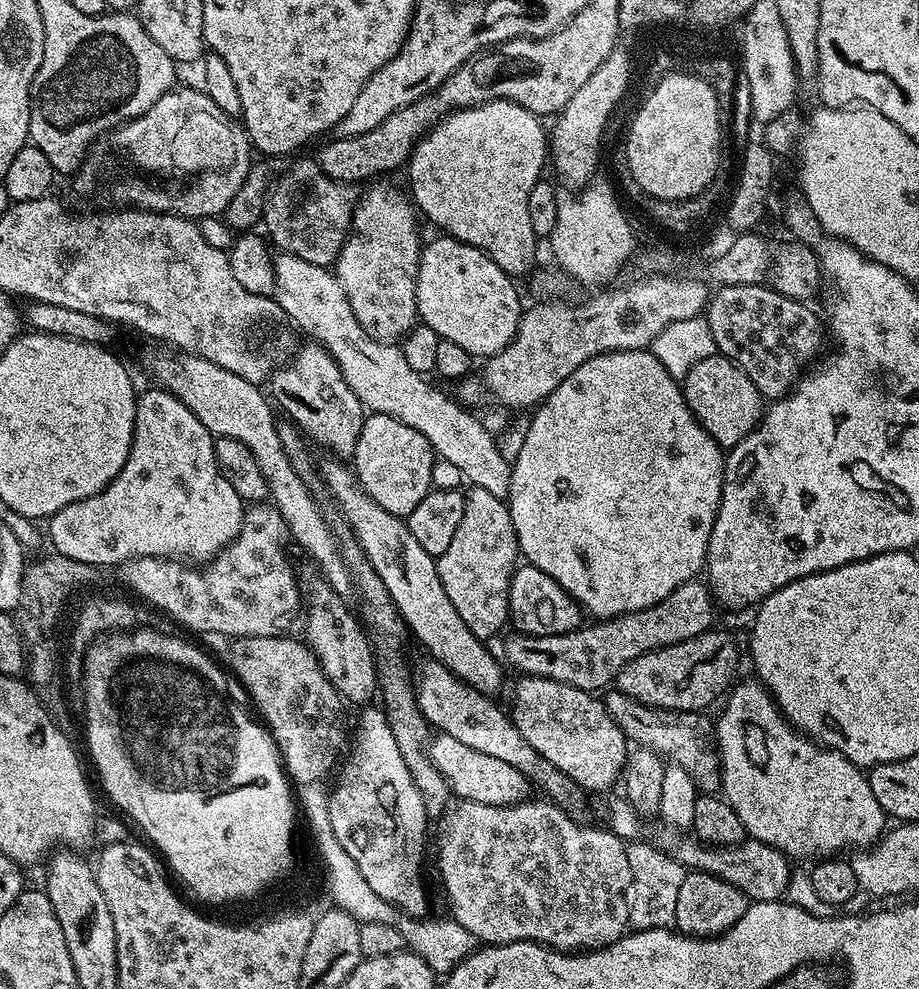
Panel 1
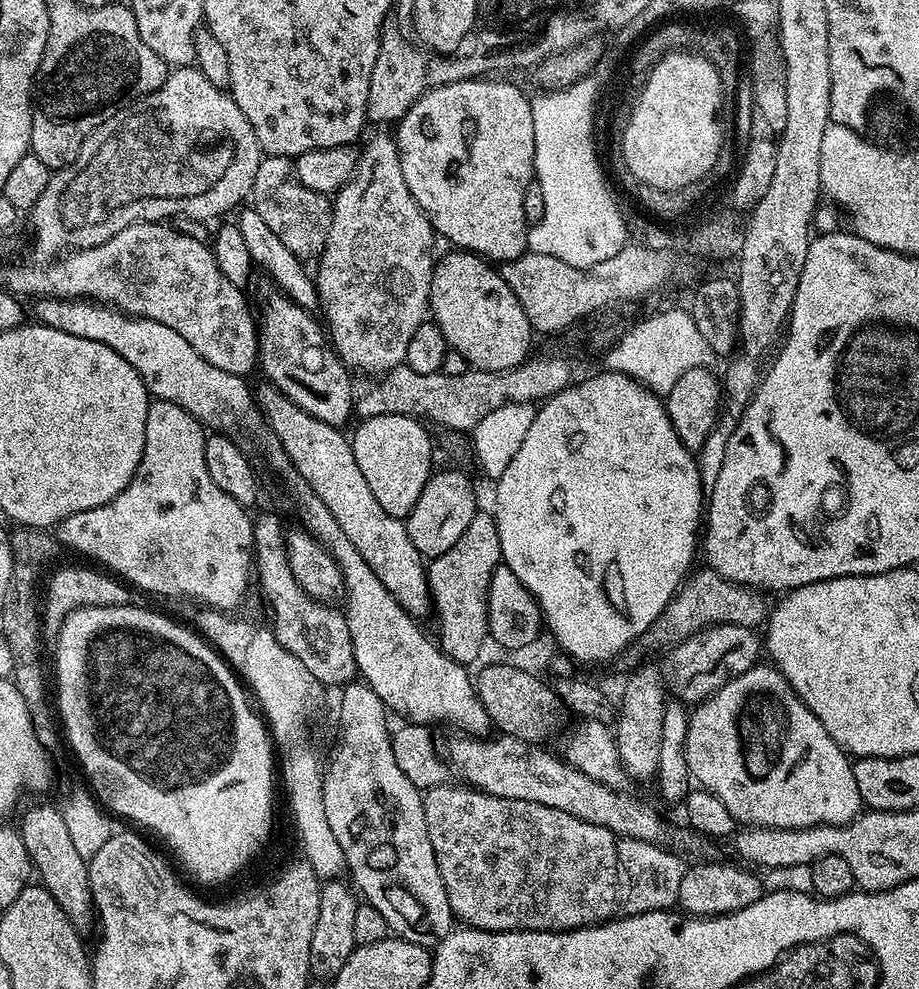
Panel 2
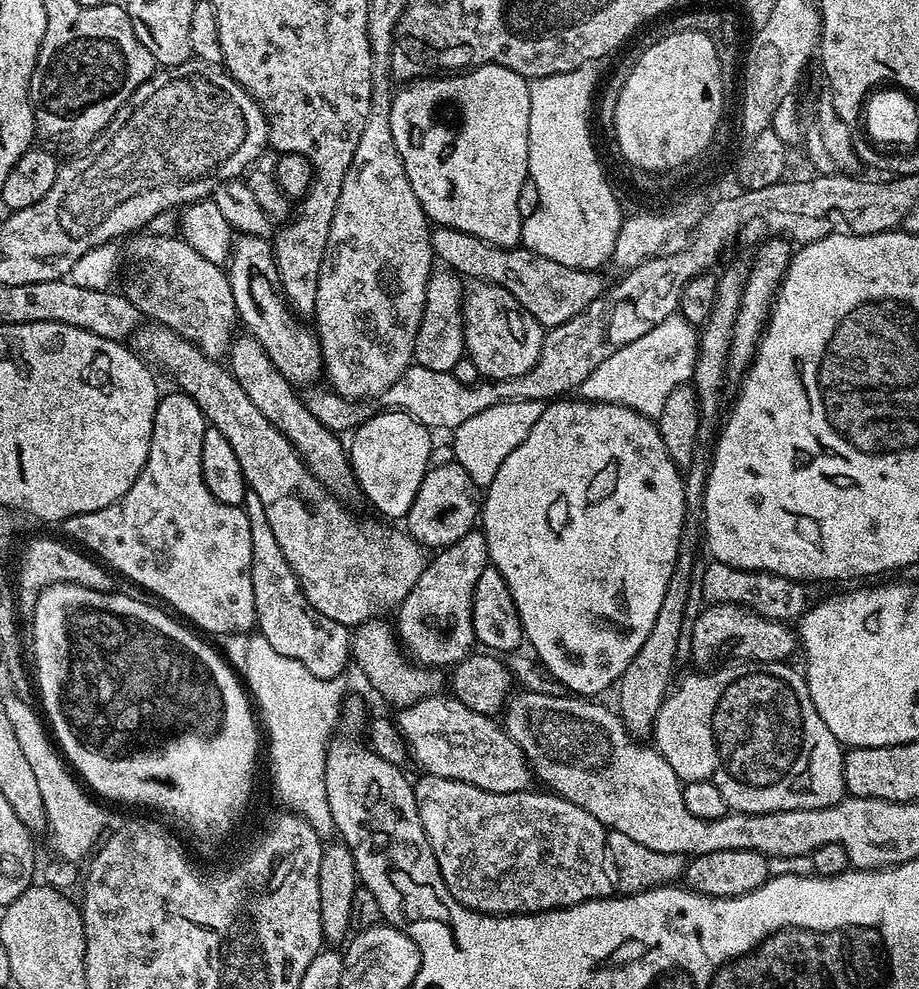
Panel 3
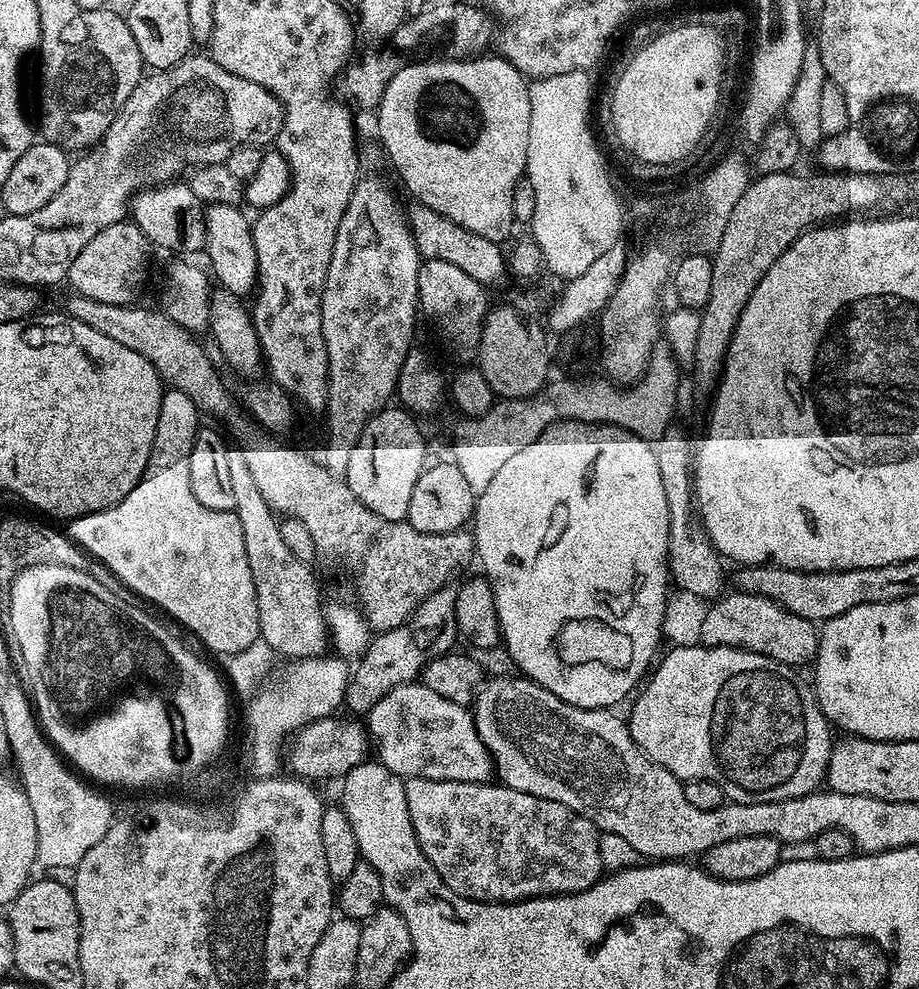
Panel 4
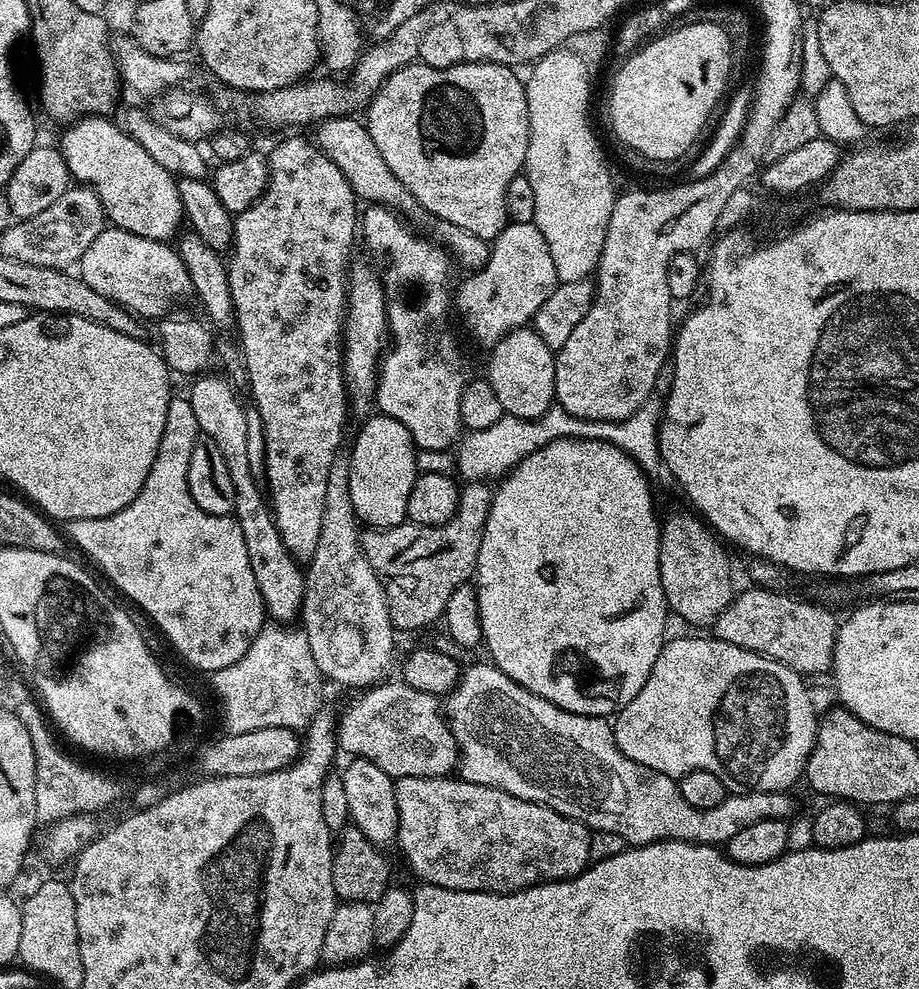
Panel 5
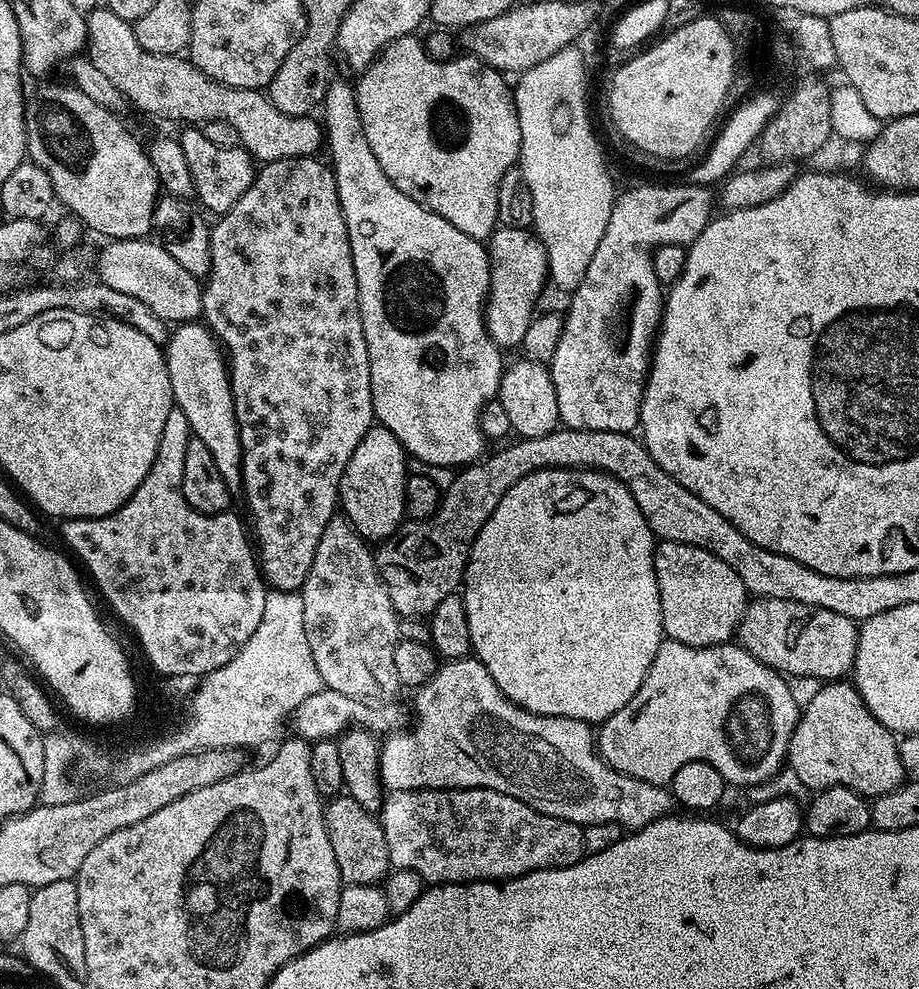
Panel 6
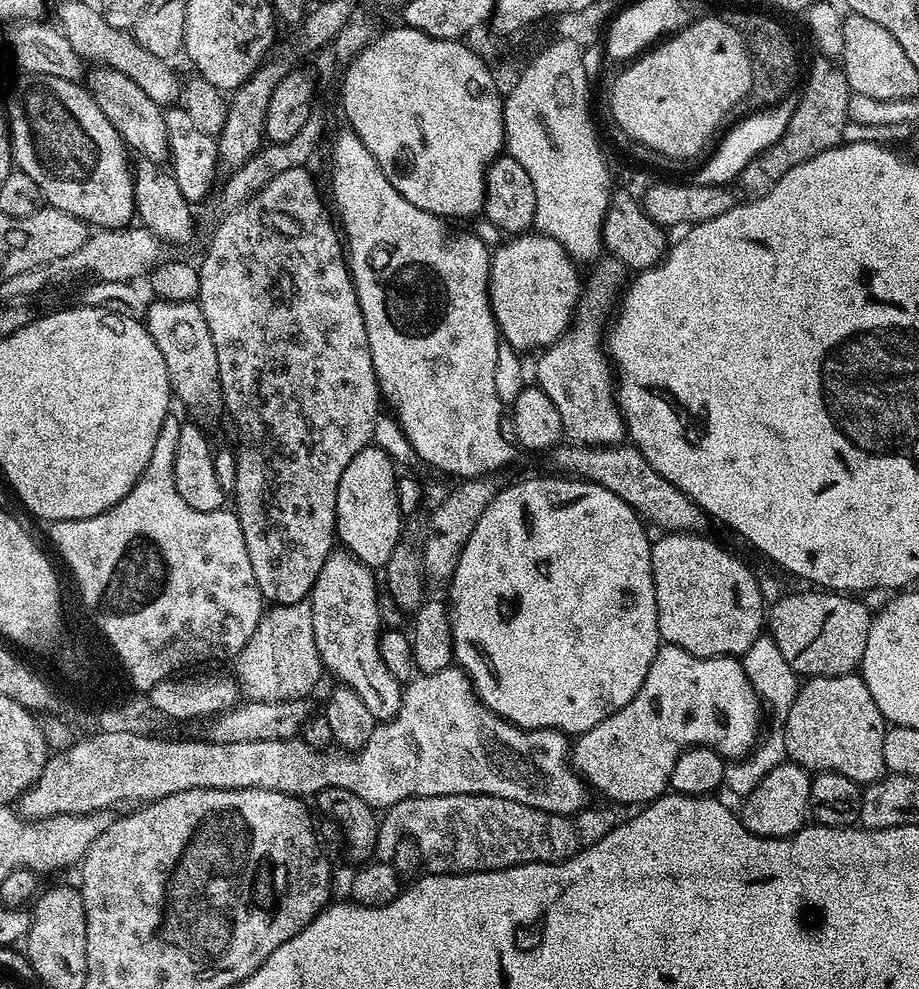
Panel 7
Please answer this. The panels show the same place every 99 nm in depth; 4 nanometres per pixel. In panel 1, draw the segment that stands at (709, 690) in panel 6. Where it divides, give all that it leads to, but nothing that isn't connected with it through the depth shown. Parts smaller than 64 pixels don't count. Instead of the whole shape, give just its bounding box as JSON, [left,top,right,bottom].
[714,679,886,862]

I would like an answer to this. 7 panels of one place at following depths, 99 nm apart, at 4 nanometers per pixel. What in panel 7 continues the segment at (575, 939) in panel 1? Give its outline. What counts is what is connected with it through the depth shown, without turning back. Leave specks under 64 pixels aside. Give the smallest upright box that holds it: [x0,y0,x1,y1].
[375,794,582,876]

